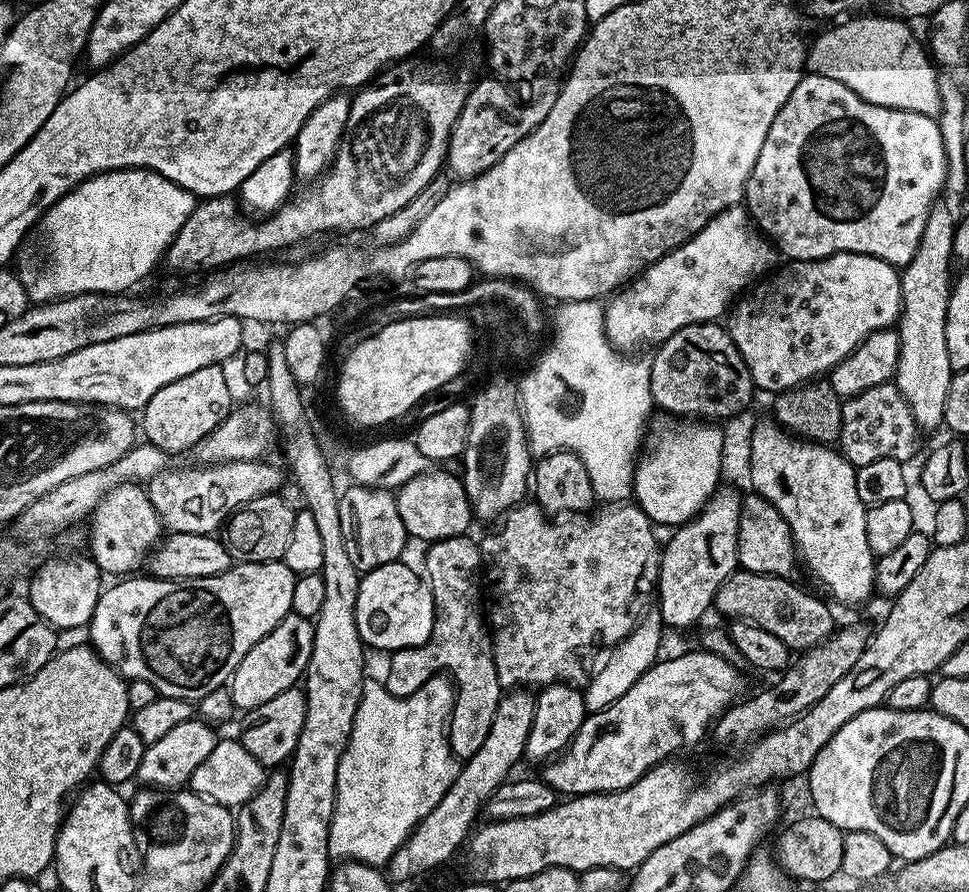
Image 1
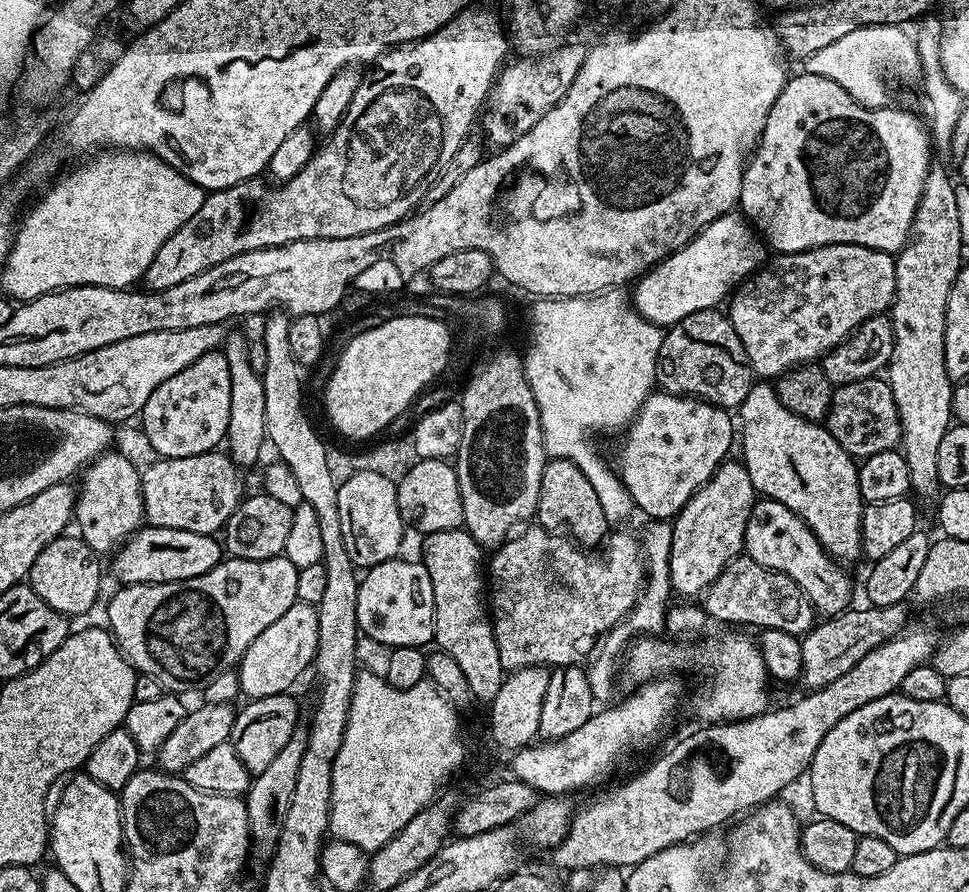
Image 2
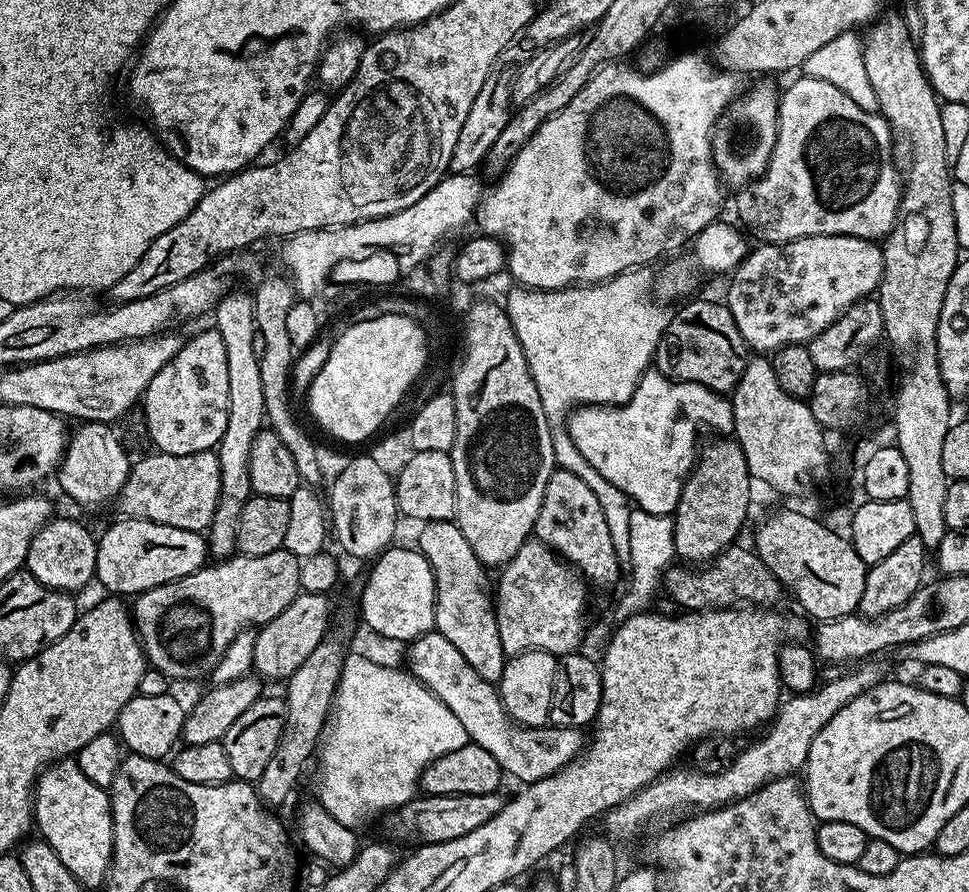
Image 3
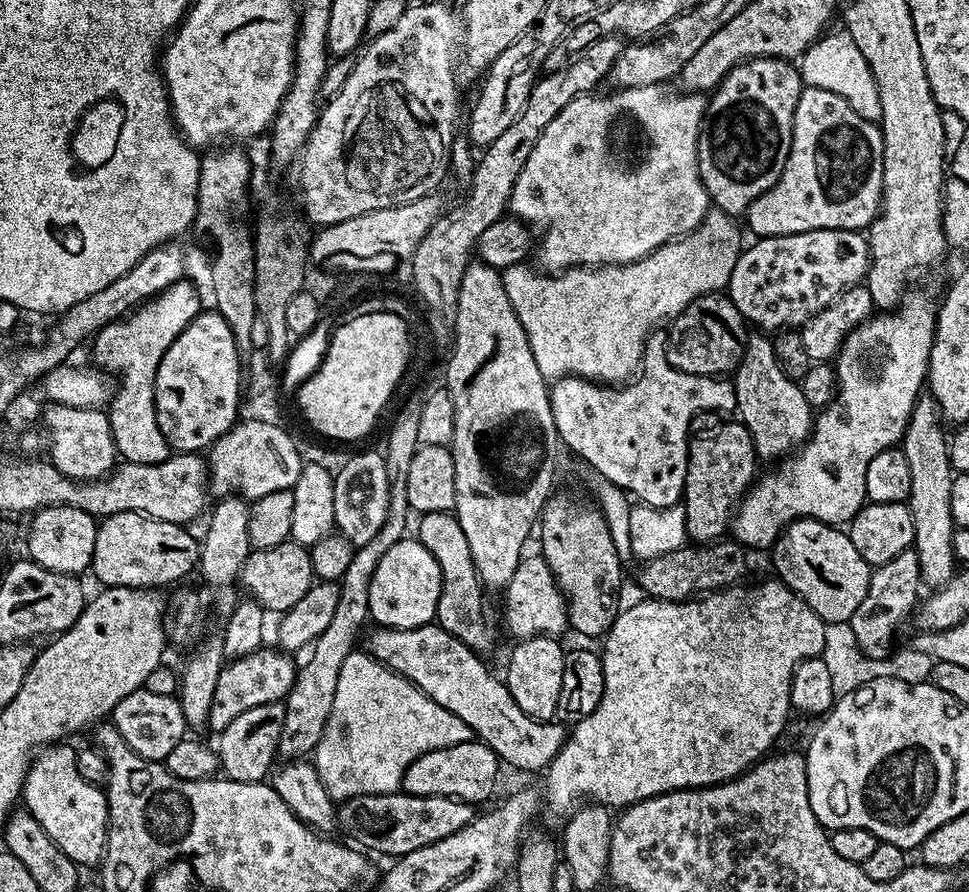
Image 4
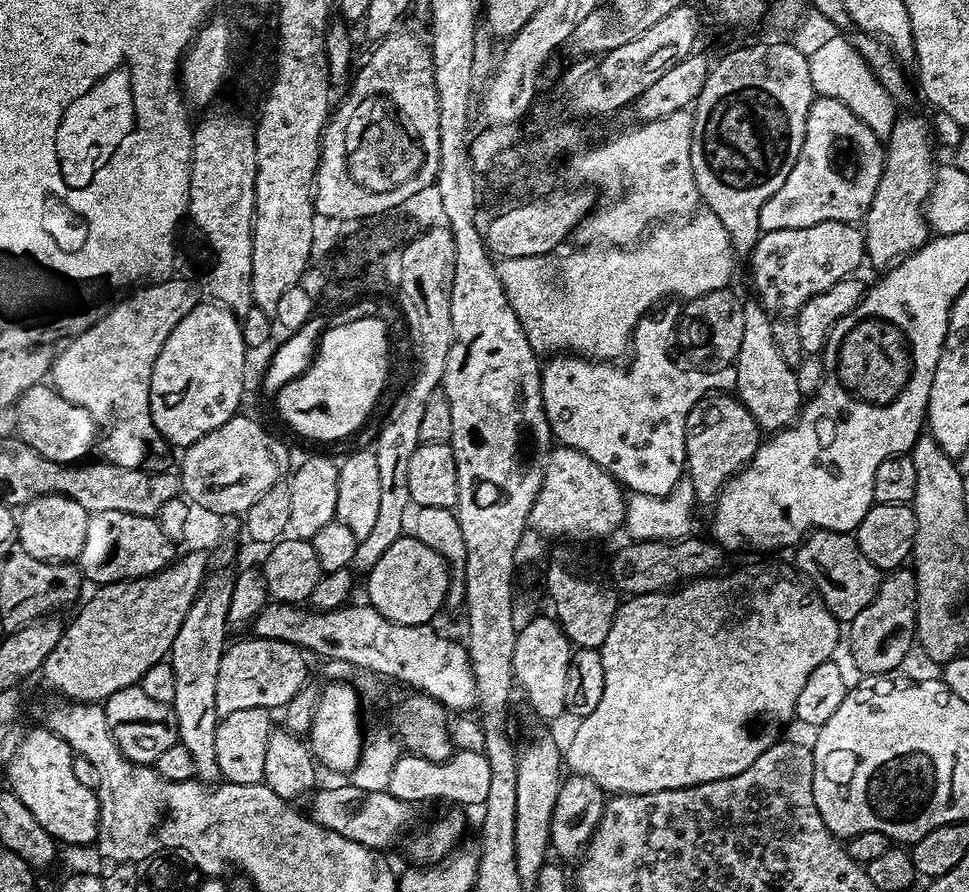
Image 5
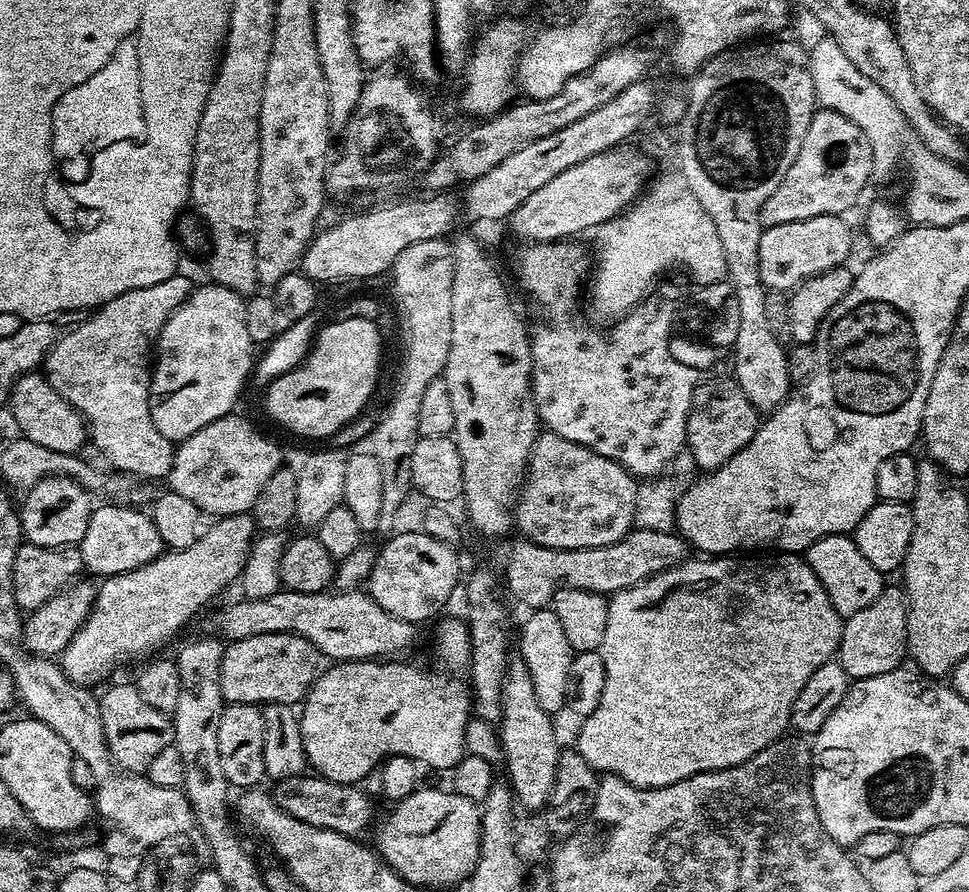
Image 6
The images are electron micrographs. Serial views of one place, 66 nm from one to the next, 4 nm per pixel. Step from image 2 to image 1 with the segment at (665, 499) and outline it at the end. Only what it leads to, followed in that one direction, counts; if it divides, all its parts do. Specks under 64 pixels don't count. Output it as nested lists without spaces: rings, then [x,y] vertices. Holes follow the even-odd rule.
[[[688,418],[664,419],[668,420],[651,421],[646,436],[648,457],[645,460],[643,457],[636,465],[632,490],[635,503],[652,519],[653,525],[679,526],[696,517],[704,509],[704,503],[721,487],[724,432],[712,422],[693,422]]]

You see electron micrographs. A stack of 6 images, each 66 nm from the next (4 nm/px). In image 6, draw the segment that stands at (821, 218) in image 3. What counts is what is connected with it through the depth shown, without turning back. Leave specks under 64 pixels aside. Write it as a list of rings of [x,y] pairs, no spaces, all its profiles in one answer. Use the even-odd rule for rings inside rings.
[[[820,108],[813,114],[794,164],[761,207],[763,227],[847,213],[847,208],[855,206],[856,199],[872,179],[872,151],[866,134],[862,134],[860,127],[850,122],[850,118],[828,108]]]

